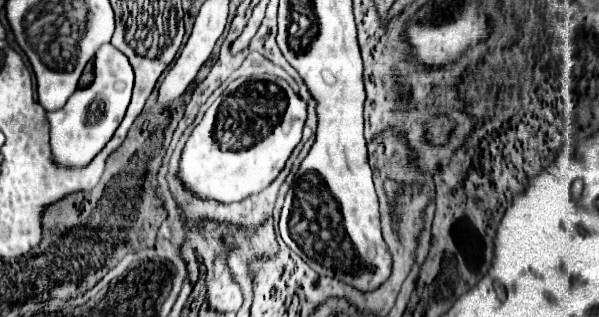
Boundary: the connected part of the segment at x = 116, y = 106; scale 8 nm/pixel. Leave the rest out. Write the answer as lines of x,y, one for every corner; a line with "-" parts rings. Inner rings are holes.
104,44
96,52
94,76
96,76
94,82
84,90
76,90
62,110
46,112
48,114
46,118
50,122
52,160
56,166
62,168
88,166
94,160
94,156
114,136
116,128
120,126
126,114
132,96
132,86
134,86
134,72
128,58
116,48
112,48
112,44

